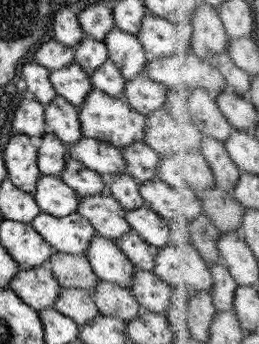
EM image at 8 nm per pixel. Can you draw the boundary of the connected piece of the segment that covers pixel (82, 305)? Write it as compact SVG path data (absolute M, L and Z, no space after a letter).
M63 288L53 302L56 312L70 318L77 326L84 326L100 316L90 292L76 290L76 288Z

